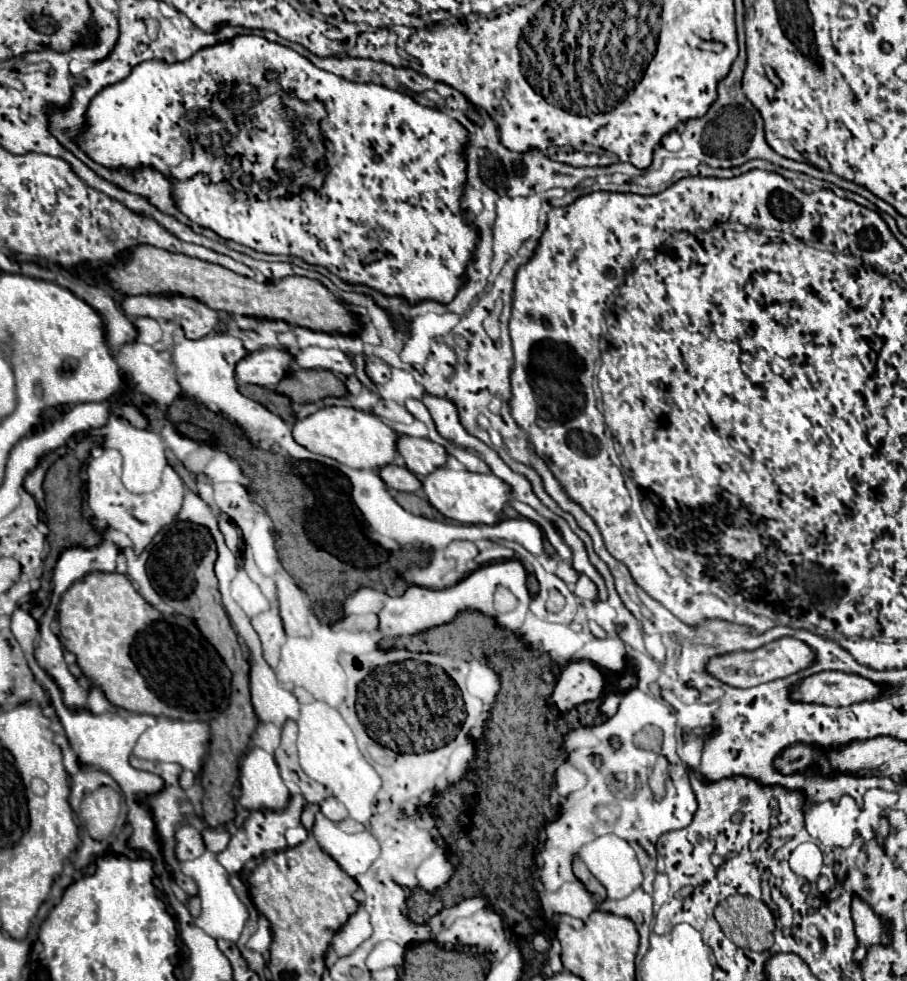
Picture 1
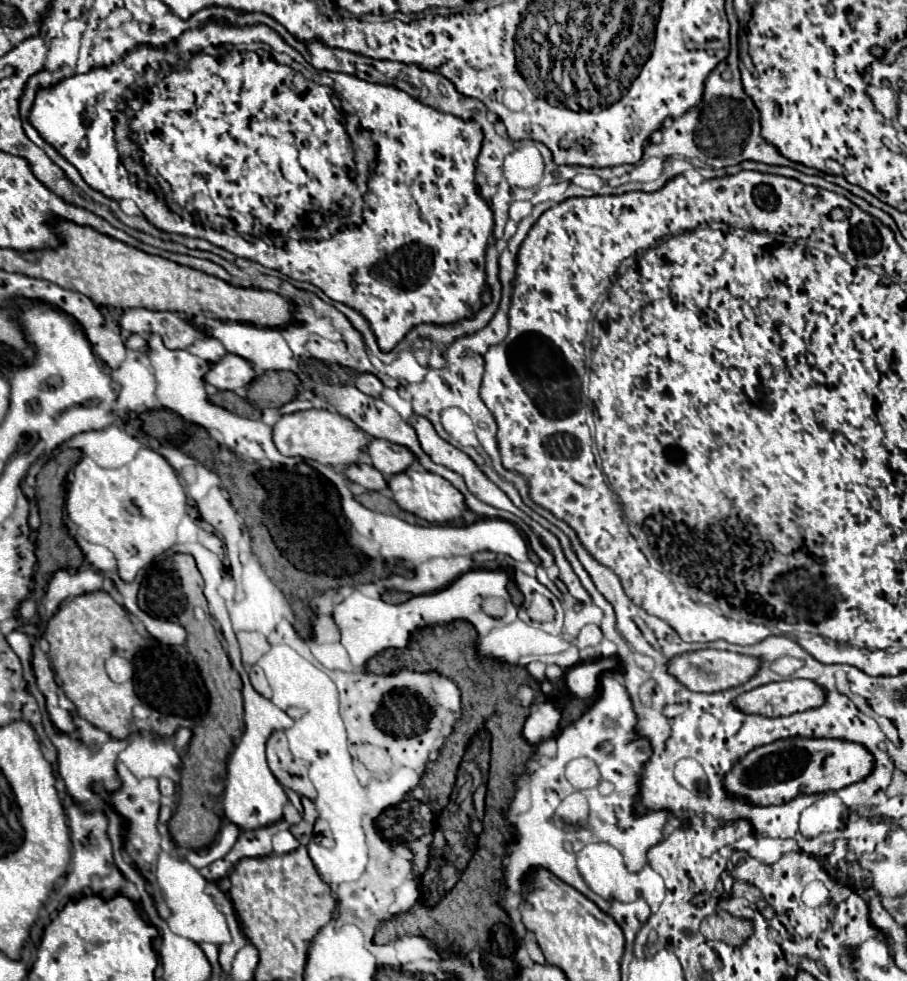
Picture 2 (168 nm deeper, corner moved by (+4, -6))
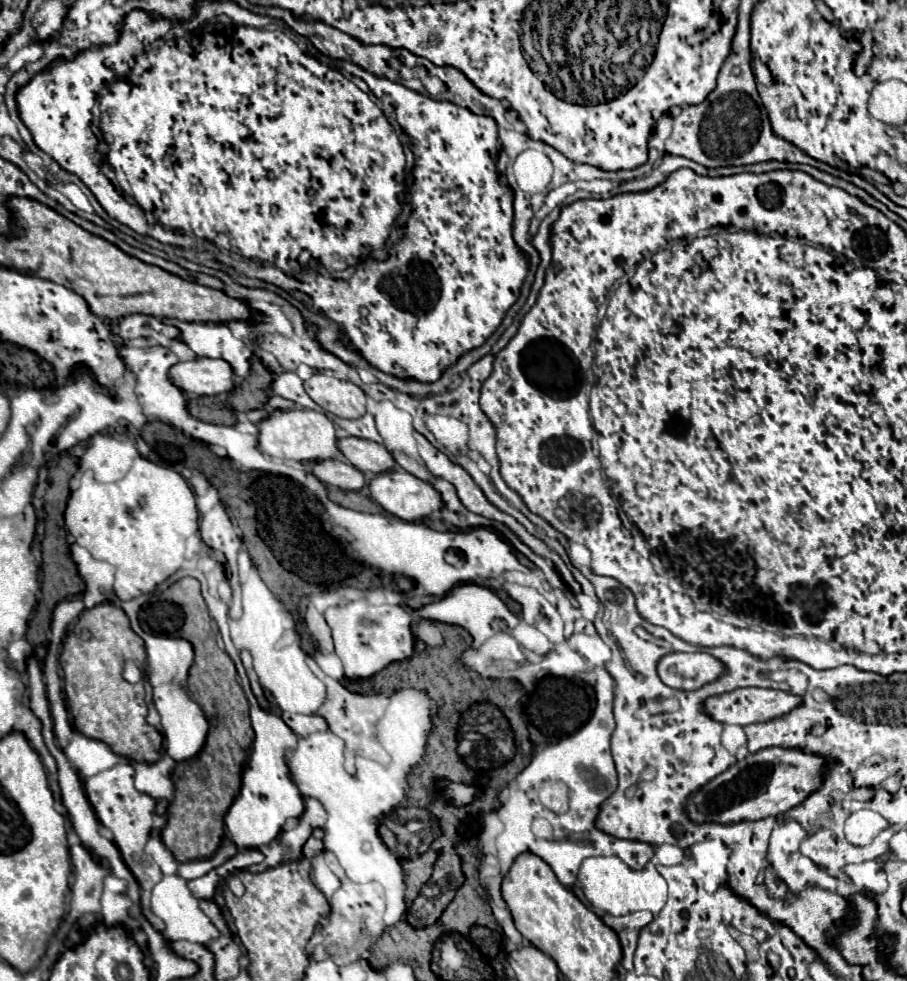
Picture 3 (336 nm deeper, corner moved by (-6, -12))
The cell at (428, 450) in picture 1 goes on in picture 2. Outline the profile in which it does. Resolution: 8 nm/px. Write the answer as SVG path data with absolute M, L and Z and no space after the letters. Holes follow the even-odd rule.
M374 439L368 445L368 457L372 459L372 465L386 477L404 473L416 461L414 453L408 447L390 443L386 439Z

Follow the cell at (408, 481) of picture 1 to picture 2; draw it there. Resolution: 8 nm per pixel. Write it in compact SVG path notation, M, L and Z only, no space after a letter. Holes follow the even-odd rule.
M356 463L356 465L350 465L346 471L346 477L370 491L382 491L382 489L388 489L388 479L374 467L374 465L366 465L366 463Z

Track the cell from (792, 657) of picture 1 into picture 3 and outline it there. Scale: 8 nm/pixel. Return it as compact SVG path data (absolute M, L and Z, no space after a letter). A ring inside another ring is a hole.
M668 653L658 661L658 677L674 689L692 691L716 681L724 665L708 653Z

